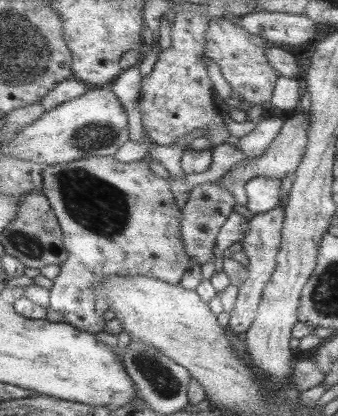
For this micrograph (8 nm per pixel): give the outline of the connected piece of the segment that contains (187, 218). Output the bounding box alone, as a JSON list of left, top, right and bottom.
[182,180,236,266]

